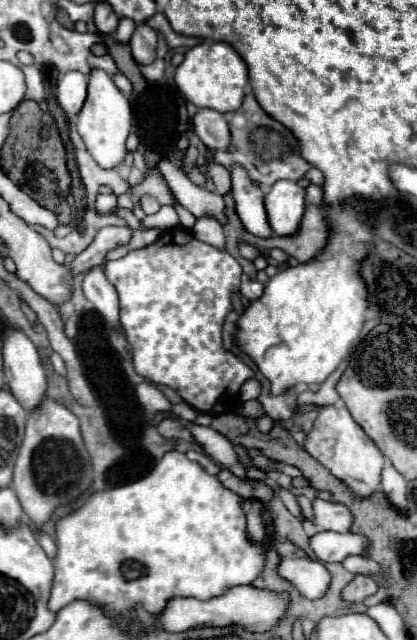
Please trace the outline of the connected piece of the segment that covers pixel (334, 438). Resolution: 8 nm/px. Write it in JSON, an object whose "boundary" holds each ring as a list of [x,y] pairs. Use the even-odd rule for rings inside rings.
{"boundary":[[[327,405],[319,409],[311,431],[305,437],[305,451],[321,461],[337,479],[341,479],[355,495],[367,497],[379,489],[379,473],[387,463],[385,455],[365,435],[365,431],[353,421],[347,407]]]}

